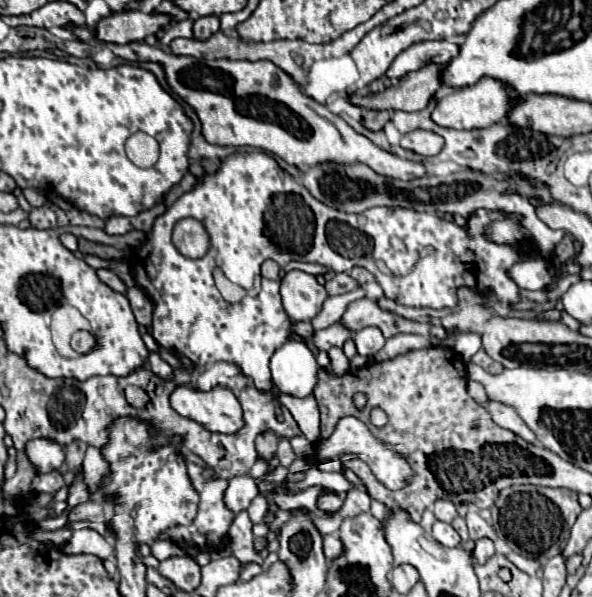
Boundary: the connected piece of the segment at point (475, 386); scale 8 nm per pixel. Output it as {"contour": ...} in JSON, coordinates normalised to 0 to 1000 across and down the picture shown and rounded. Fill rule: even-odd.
{"contour":[[[792,638],[789,642],[789,658],[806,672],[806,675],[823,675],[823,658],[819,658],[819,652],[816,652],[816,645],[813,642],[806,642],[806,638]]]}

